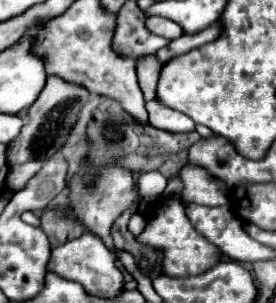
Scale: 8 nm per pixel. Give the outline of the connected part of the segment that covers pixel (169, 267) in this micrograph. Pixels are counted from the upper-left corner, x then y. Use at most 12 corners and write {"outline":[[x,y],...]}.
{"outline":[[160,199],[138,241],[164,253],[164,275],[216,265],[220,251],[192,229],[182,201]]}

